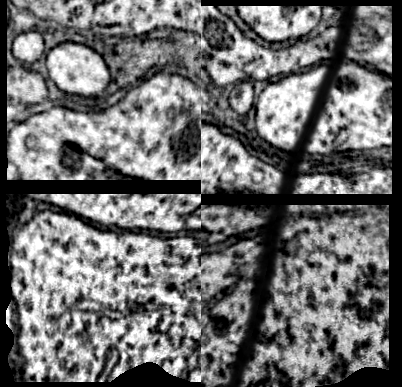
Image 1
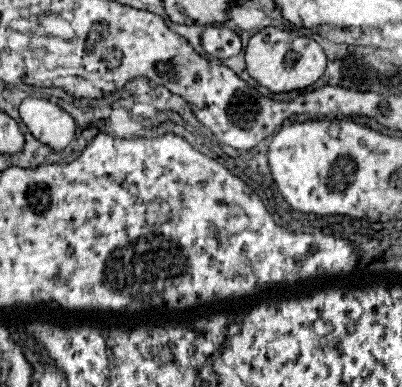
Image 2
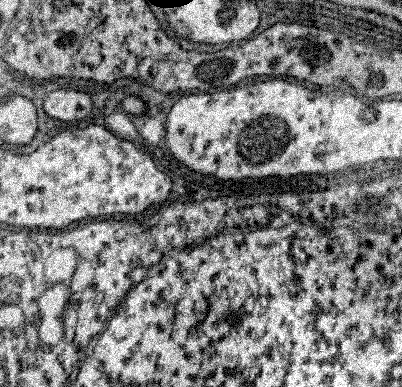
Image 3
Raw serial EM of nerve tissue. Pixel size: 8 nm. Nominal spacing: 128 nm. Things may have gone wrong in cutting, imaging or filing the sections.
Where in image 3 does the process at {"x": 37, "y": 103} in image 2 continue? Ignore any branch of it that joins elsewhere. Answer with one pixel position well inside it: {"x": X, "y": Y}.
{"x": 15, "y": 120}

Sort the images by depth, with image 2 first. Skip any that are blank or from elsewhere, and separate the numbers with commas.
2, 1, 3

